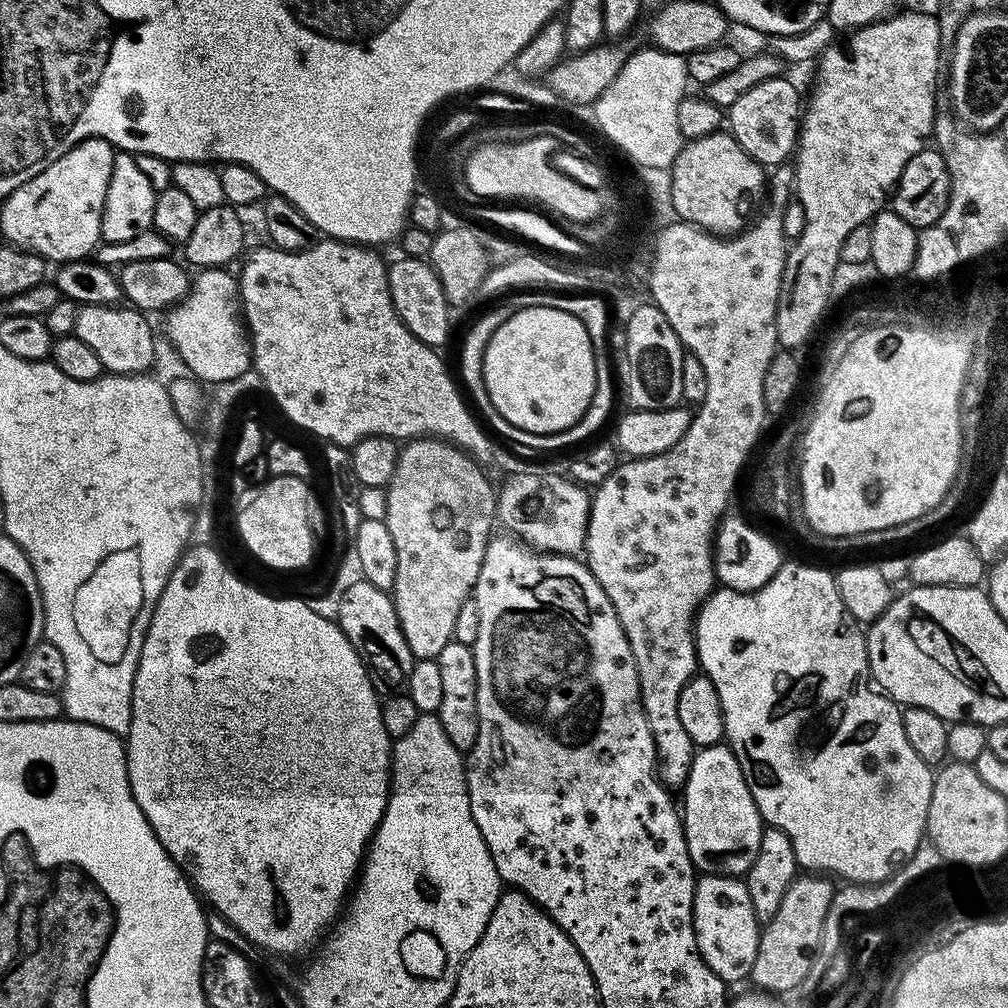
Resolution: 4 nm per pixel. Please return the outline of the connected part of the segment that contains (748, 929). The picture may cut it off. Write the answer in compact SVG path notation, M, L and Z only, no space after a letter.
M701 875L694 890L692 921L696 945L706 966L710 966L710 970L714 970L714 974L726 982L747 981L752 975L762 931L750 902L747 883L734 876Z

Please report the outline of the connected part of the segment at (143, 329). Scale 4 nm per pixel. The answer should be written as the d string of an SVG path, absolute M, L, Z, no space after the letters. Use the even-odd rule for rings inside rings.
M86 304L78 310L78 322L74 335L102 362L104 372L117 376L144 374L156 360L156 340L152 337L152 328L148 325L149 317L131 306Z

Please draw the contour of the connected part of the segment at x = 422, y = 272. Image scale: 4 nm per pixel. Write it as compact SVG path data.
M399 259L387 265L390 298L394 302L394 310L400 315L410 334L414 334L414 338L418 338L430 348L443 349L443 344L448 340L448 331L452 328L452 320L448 317L450 305L442 290L442 282L438 282L438 274L427 259Z

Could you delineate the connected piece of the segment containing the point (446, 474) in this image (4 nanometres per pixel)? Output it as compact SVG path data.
M413 438L400 448L400 457L398 458L398 462L396 463L396 469L394 470L394 474L392 475L392 480L389 482L386 489L386 514L384 515L383 522L386 527L389 528L390 535L393 537L394 541L394 550L397 551L397 559L398 559L398 570L395 571L395 586L392 591L392 597L395 602L395 612L398 614L399 625L402 626L403 637L406 638L407 646L410 647L412 655L415 659L419 660L430 660L435 659L438 653L441 652L442 648L446 646L451 639L453 639L454 630L455 630L455 622L456 616L458 616L458 611L460 610L460 606L465 602L465 600L473 593L475 589L478 574L481 572L481 564L482 560L485 557L486 546L489 541L492 539L494 535L494 529L492 529L492 520L494 524L494 517L496 516L496 497L498 495L497 489L492 488L492 484L488 481L488 476L483 472L480 468L481 465L477 463L475 459L469 453L465 452L463 448L457 448L455 444L442 440L439 438Z

